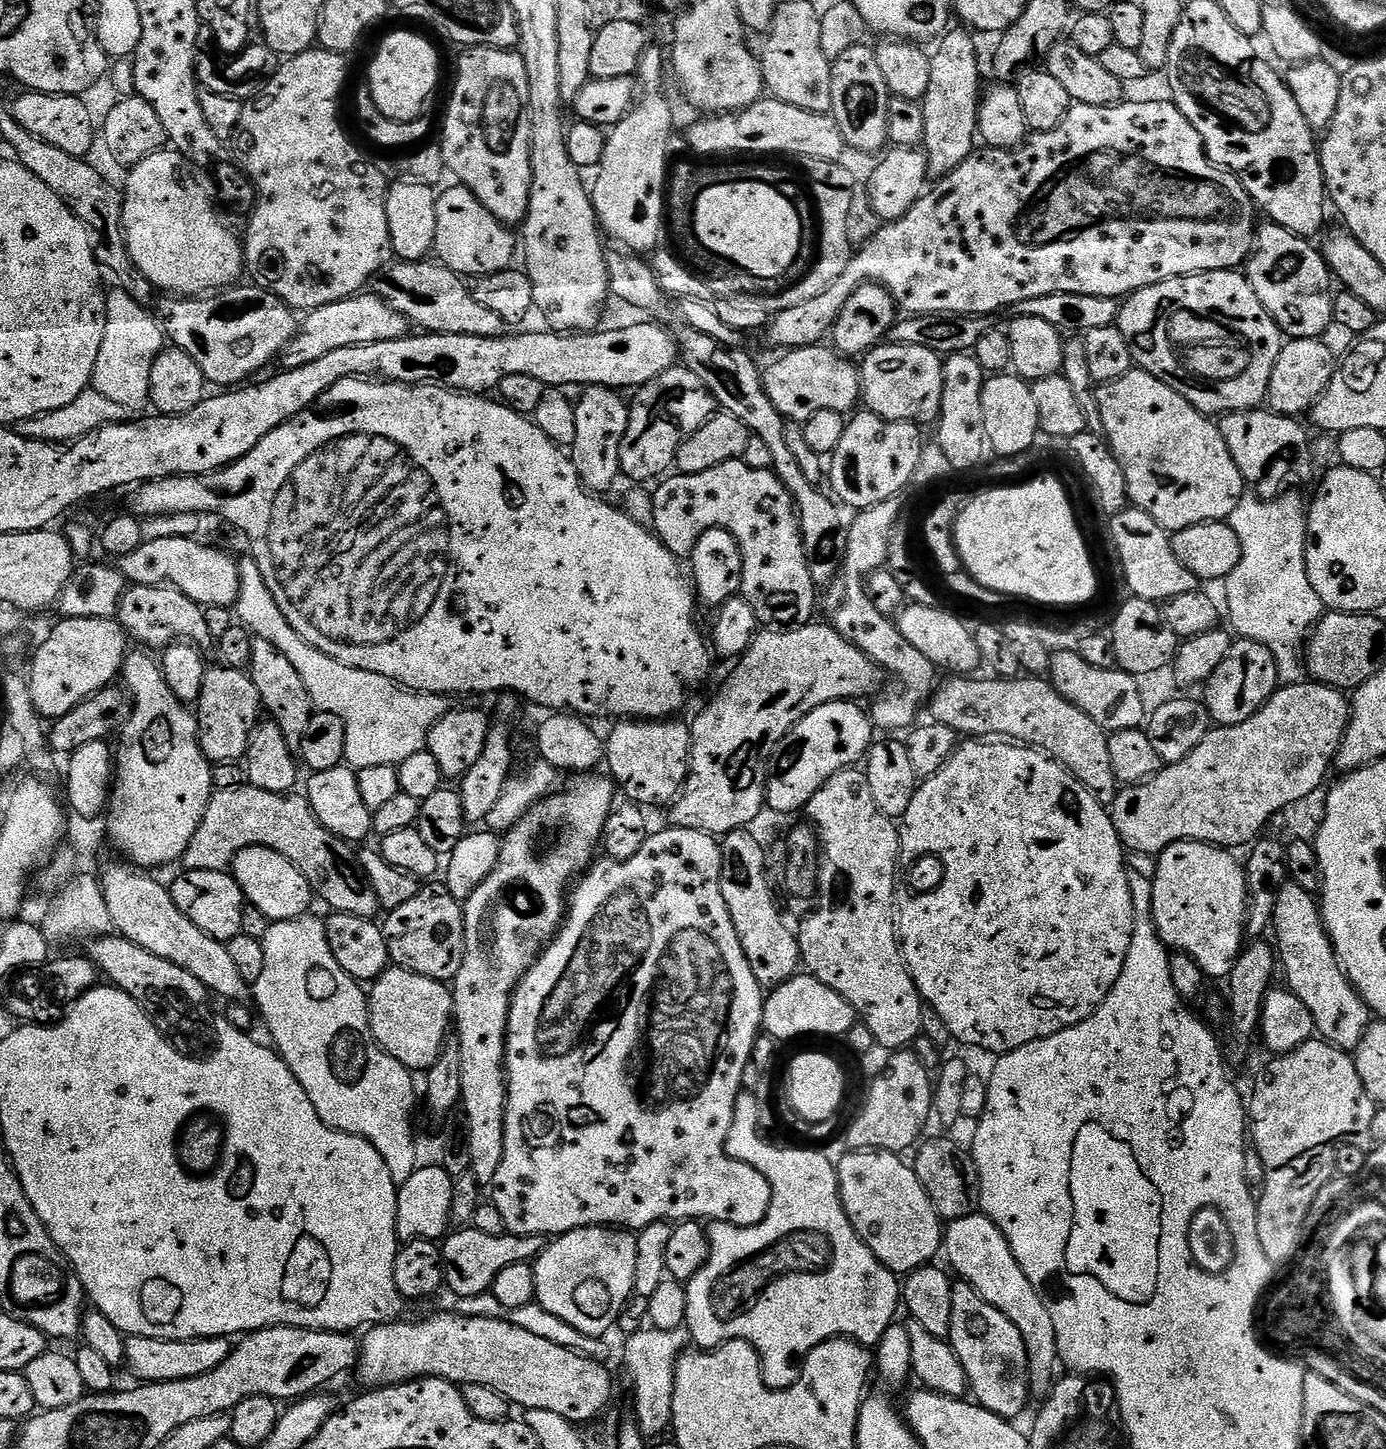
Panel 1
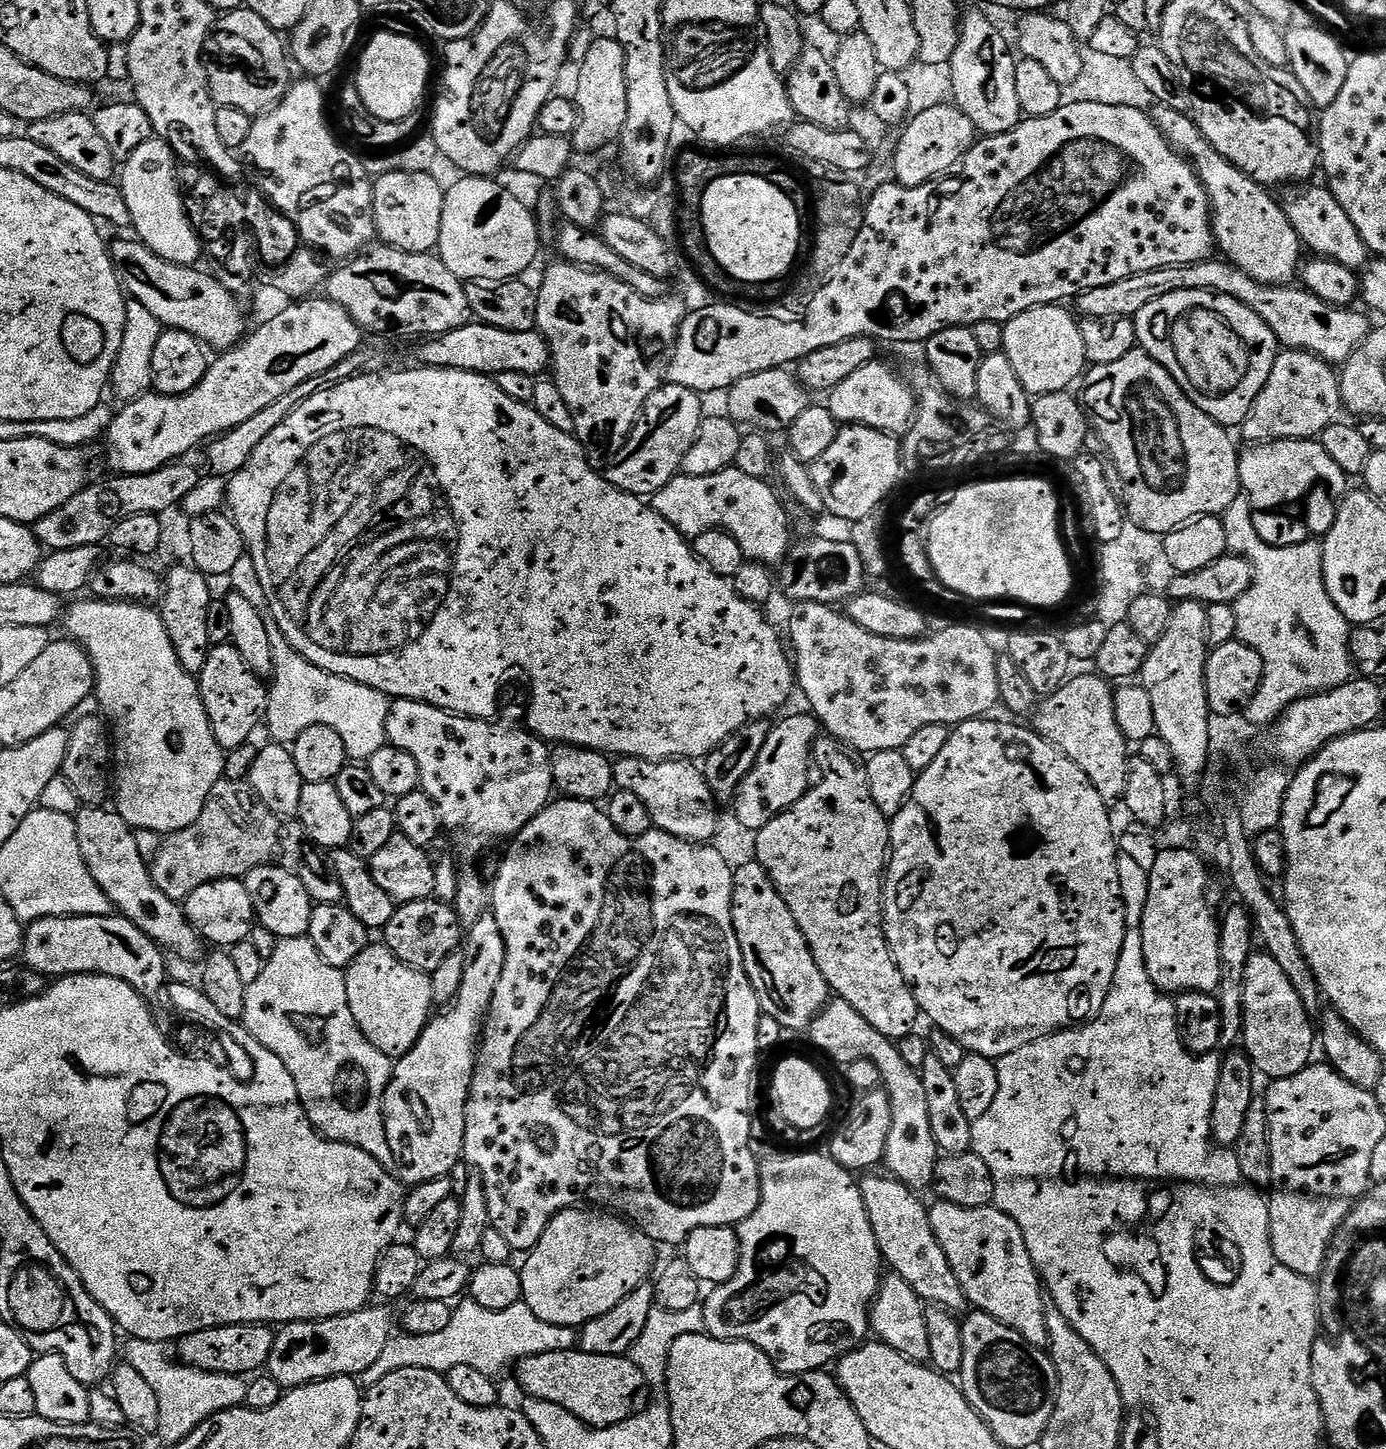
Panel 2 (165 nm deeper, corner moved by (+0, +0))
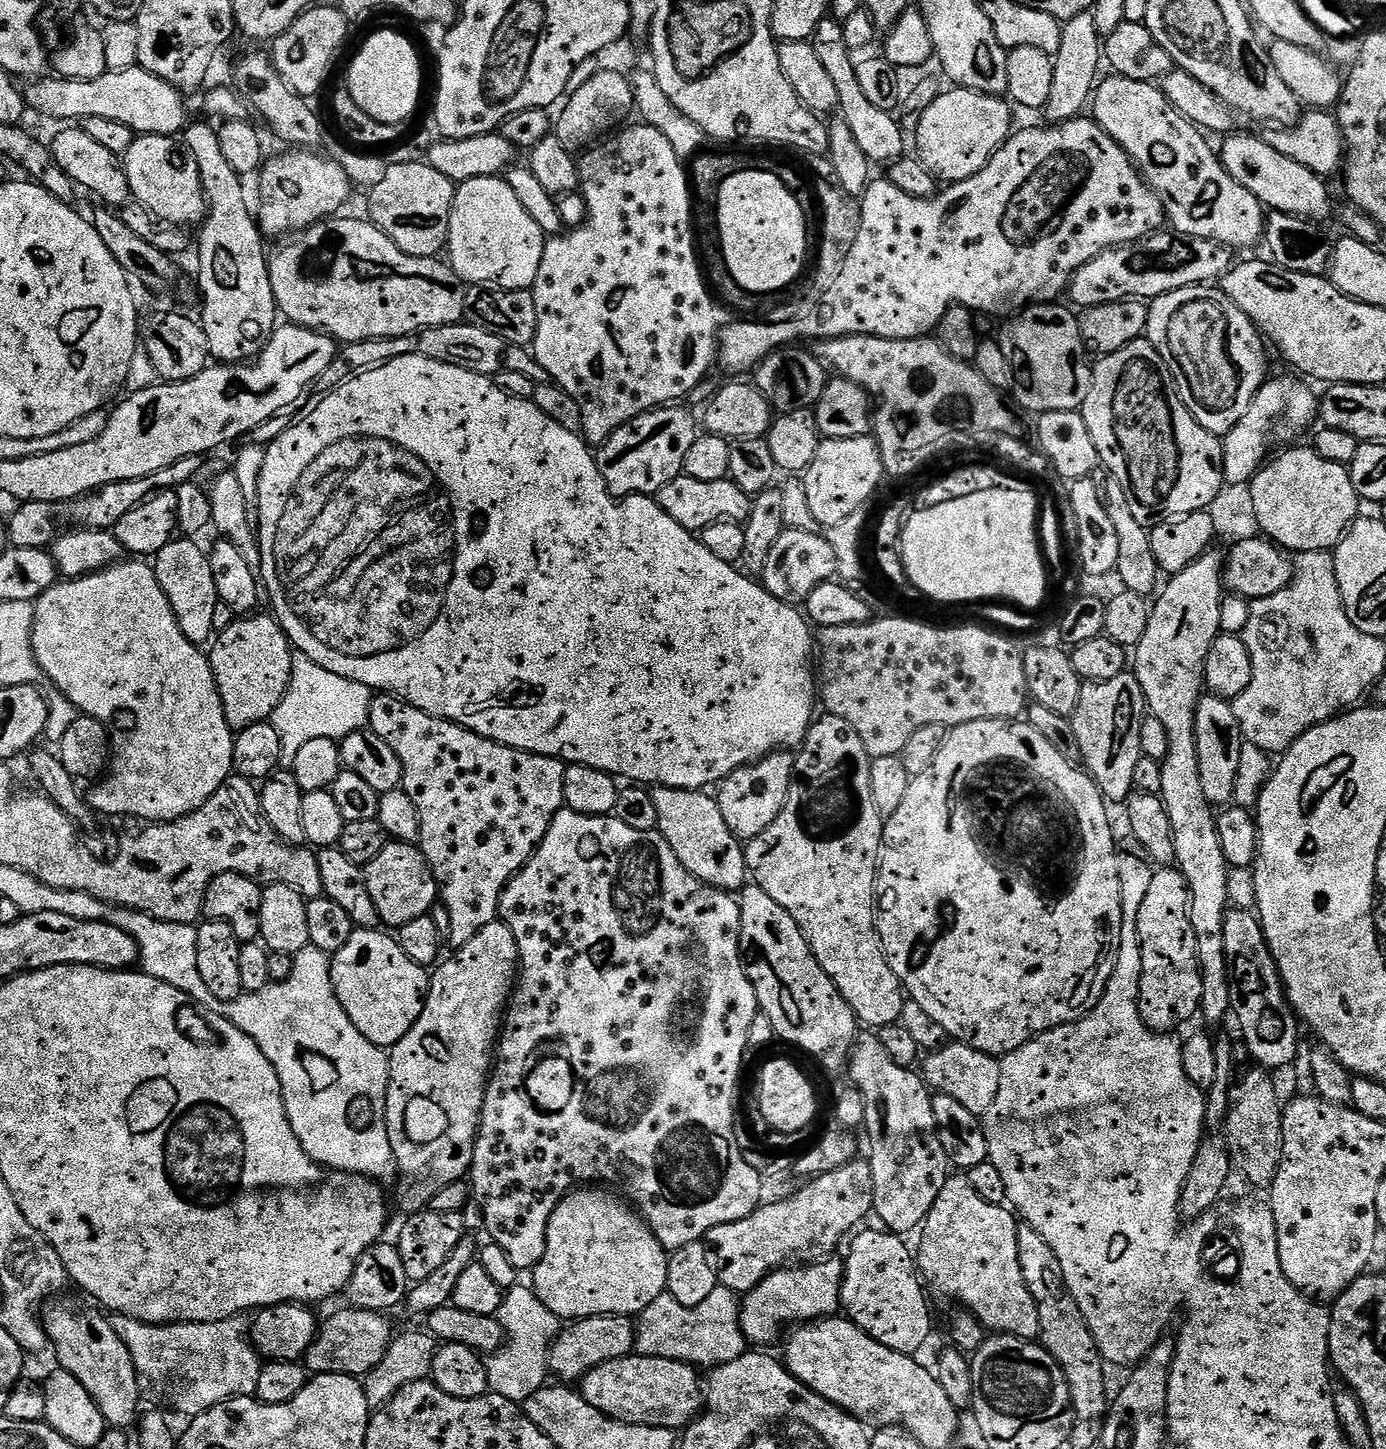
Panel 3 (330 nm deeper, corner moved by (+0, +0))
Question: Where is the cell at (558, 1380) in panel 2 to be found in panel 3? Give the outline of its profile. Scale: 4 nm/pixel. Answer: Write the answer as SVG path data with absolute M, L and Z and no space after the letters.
M633 1354L614 1358L610 1362L602 1362L602 1366L591 1368L579 1381L578 1391L590 1406L594 1406L594 1410L606 1414L612 1420L651 1428L683 1430L700 1415L706 1400L702 1376L696 1372L699 1371L693 1365L683 1364L681 1360Z

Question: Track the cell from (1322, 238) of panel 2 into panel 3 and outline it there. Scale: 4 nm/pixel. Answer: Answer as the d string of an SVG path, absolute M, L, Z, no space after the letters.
M1232 134L1224 145L1219 145L1218 155L1224 168L1234 178L1234 182L1242 182L1254 198L1258 198L1265 209L1273 212L1285 212L1291 216L1302 216L1305 220L1324 222L1328 211L1332 208L1332 196L1328 193L1325 177L1314 174L1302 162L1294 162L1294 158L1286 158L1286 154L1278 154L1274 146L1270 146L1259 135L1240 136Z

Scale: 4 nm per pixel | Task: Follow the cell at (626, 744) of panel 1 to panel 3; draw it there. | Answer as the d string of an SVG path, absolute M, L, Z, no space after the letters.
M681 788L651 789L654 806L658 809L657 829L670 842L670 850L678 854L678 862L694 874L703 884L735 893L745 887L748 864L744 860L745 845L726 826L722 810L718 810L715 795L704 790L682 790Z

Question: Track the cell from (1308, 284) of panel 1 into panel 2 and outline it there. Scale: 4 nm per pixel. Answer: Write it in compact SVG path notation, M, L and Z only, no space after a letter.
M1160 106L1155 109L1154 119L1170 147L1190 158L1200 175L1203 191L1210 201L1212 233L1216 235L1217 249L1221 253L1224 251L1223 259L1263 284L1291 285L1302 267L1302 245L1294 226L1290 226L1290 218L1284 213L1283 203L1279 199L1276 201L1265 185L1251 180L1241 168L1235 168L1213 150L1187 111Z

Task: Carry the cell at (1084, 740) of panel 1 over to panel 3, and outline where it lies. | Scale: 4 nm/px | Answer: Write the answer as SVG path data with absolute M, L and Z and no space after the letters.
M1131 671L1106 682L1082 684L1076 713L1071 717L1072 729L1078 738L1083 767L1109 805L1123 805L1134 791L1132 779L1142 755L1140 739L1144 719L1146 705L1142 686Z

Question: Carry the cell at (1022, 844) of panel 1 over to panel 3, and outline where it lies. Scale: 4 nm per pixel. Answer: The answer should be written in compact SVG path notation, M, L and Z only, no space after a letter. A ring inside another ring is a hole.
M975 720L960 724L956 728L947 729L942 746L938 754L934 754L934 762L924 773L912 777L910 790L906 790L904 801L898 805L898 810L894 810L892 816L887 817L884 825L884 843L880 845L880 863L878 865L878 884L881 889L888 888L888 893L883 893L882 907L876 914L876 932L880 935L880 944L884 948L884 953L888 956L890 970L898 977L904 986L904 991L930 1018L935 1018L942 1025L942 1030L946 1030L953 1041L970 1046L979 1052L985 1052L988 1056L1003 1058L1009 1052L1018 1050L1026 1042L1033 1040L1035 1036L1040 1036L1044 1032L1054 1030L1063 1024L1073 1024L1075 1020L1081 1020L1089 1012L1098 1006L1106 986L1110 982L1110 974L1114 974L1114 962L1118 958L1118 946L1122 938L1122 886L1118 882L1118 847L1116 840L1112 837L1112 824L1108 821L1109 805L1100 793L1100 787L1095 780L1088 775L1083 767L1070 763L1038 730L1034 730L1026 722L1016 720ZM992 756L1016 756L1016 760L1024 760L1028 768L1036 768L1040 776L1048 776L1072 804L1076 804L1076 812L1080 812L1080 824L1084 824L1084 840L1088 840L1088 848L1084 848L1084 876L1080 876L1080 884L1076 884L1076 892L1052 912L1052 908L1044 908L1024 884L1016 884L1012 892L1000 884L1000 872L976 852L976 844L972 844L973 832L968 832L968 812L964 812L964 800L960 800L960 792L964 792L964 780L968 780L968 772L976 768L976 764L984 764L984 760L992 760Z

